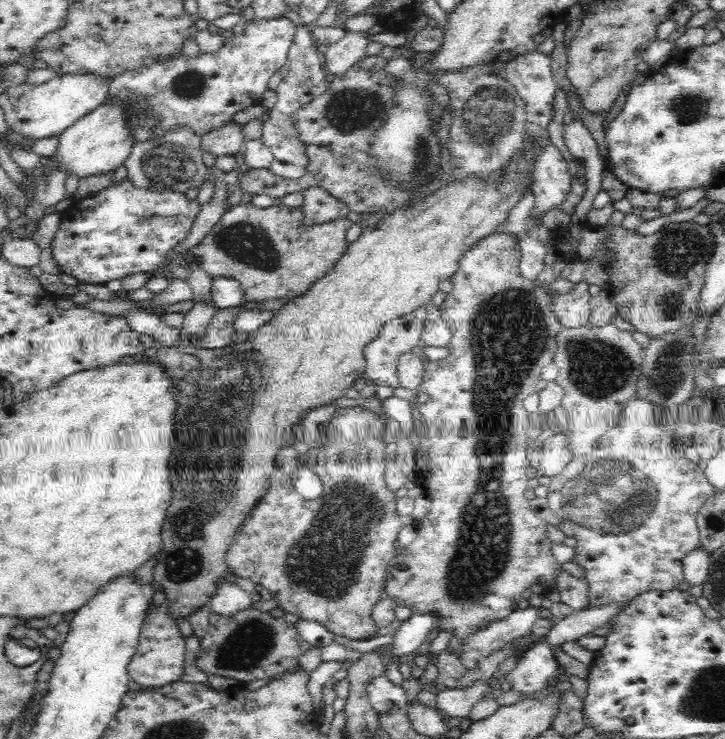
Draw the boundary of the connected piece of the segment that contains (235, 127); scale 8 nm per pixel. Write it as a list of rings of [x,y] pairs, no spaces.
[[[230,120],[221,127],[202,135],[201,149],[203,152],[212,152],[216,156],[235,155],[242,150],[245,143],[242,129],[243,125]]]

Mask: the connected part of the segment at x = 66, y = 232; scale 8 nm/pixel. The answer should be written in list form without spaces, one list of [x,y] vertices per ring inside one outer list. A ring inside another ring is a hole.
[[[129,178],[114,182],[84,199],[74,200],[60,212],[60,226],[50,243],[51,258],[64,273],[73,276],[79,283],[104,285],[136,274],[156,270],[164,263],[166,252],[183,241],[190,234],[202,204],[196,198],[187,197],[184,192],[138,188]]]

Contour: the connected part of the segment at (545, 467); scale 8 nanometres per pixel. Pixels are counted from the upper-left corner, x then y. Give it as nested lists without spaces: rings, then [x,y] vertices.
[[[564,434],[552,435],[550,438],[546,438],[541,449],[541,453],[536,456],[540,461],[538,470],[550,479],[561,474],[566,464],[569,464],[573,458],[573,454],[569,452],[567,435]]]

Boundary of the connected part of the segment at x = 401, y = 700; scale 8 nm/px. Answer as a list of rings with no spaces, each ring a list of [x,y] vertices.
[[[385,673],[369,680],[366,694],[370,705],[379,714],[396,709],[405,709],[410,704],[404,688],[394,684]]]

